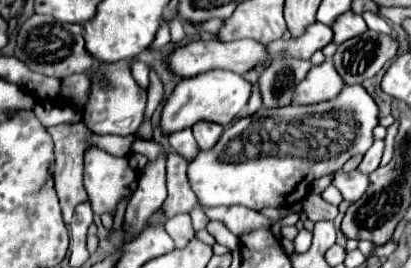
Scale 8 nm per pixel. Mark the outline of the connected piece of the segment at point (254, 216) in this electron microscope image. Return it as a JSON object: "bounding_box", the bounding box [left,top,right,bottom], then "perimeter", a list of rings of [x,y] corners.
{"bounding_box":[203,205,273,237],"perimeter":[[[231,205],[231,207],[203,207],[205,215],[209,219],[215,219],[215,221],[221,221],[235,237],[243,237],[245,233],[249,231],[255,231],[255,229],[265,229],[265,227],[271,227],[273,223],[259,211],[253,211],[253,209],[247,209],[247,207],[241,207],[241,205]]]}

